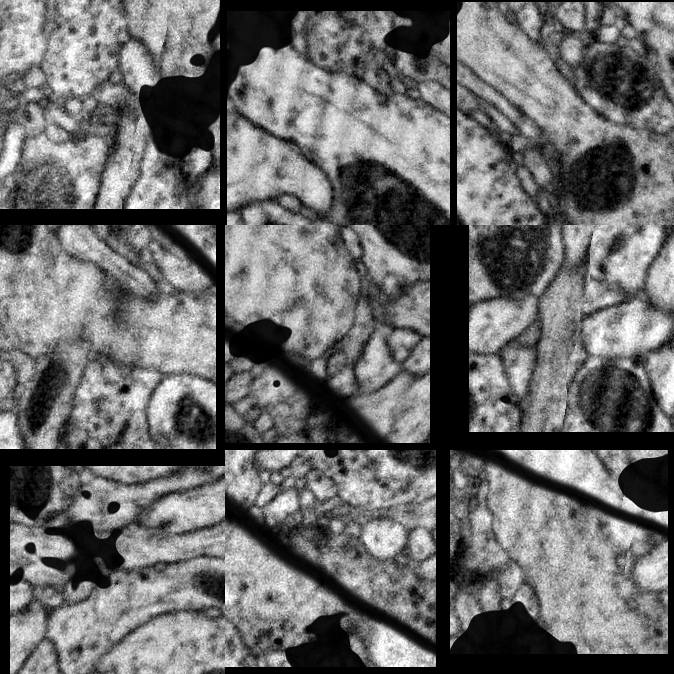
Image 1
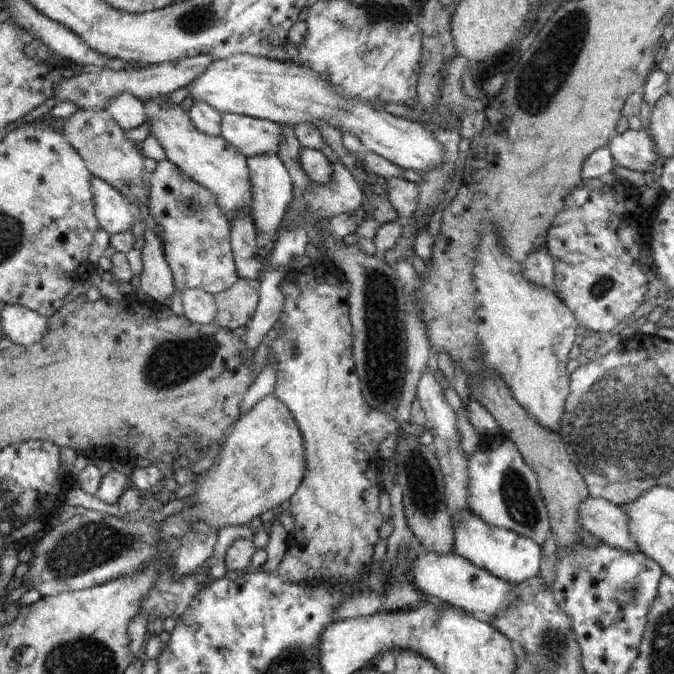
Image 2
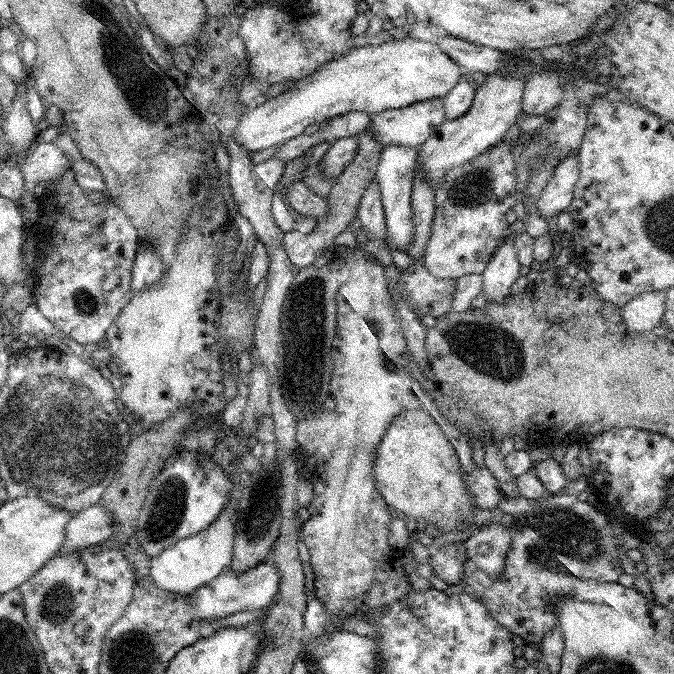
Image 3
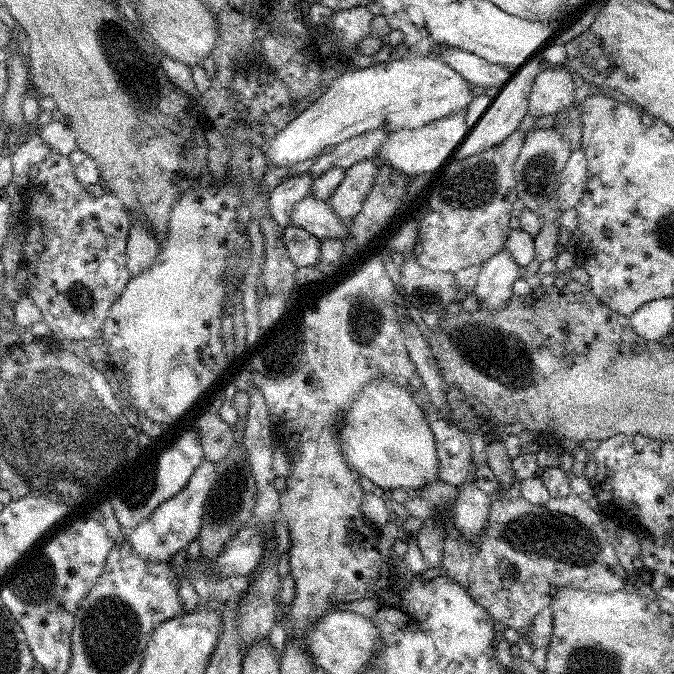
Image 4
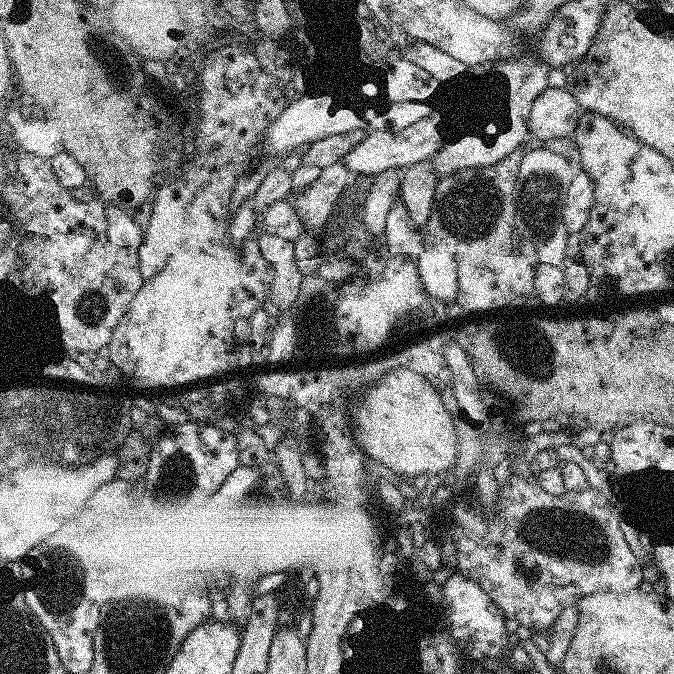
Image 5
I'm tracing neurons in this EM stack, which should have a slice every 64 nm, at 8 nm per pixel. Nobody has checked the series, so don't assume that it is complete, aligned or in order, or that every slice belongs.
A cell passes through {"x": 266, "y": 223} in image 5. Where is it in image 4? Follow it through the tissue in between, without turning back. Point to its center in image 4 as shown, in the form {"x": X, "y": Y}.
{"x": 316, "y": 217}

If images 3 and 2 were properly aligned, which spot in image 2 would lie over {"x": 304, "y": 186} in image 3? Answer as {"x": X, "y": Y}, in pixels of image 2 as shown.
{"x": 358, "y": 199}

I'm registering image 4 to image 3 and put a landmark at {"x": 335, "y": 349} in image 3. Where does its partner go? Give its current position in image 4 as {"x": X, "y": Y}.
{"x": 308, "y": 320}

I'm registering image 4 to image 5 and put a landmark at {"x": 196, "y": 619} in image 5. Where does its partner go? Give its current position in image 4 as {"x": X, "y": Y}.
{"x": 169, "y": 616}

